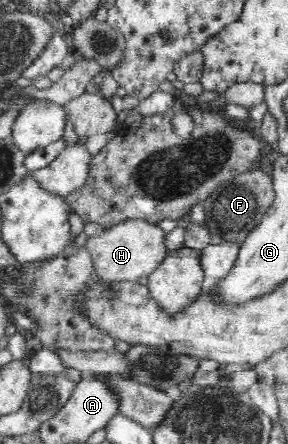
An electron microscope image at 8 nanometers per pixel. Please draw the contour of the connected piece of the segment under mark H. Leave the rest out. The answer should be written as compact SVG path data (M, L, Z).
M130 218L108 229L98 230L87 239L85 248L92 256L94 270L102 281L136 282L140 277L148 277L166 259L166 252L170 249L166 247L165 241L166 233L157 224L148 223L143 219Z

